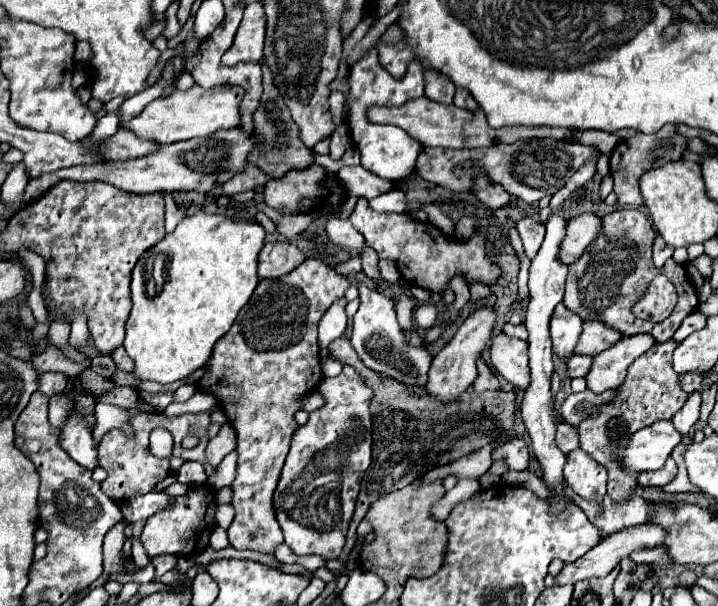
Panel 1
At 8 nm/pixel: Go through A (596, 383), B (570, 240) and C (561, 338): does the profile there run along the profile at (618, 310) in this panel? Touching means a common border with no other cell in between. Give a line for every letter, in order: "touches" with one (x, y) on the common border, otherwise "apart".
A: touches (641, 333)
B: touches (588, 244)
C: touches (572, 312)

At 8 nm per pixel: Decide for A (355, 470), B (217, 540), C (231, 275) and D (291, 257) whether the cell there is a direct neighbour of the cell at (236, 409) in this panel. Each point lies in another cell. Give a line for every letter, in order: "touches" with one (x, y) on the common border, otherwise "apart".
A: touches (276, 486)
B: touches (227, 536)
C: touches (233, 321)
D: touches (284, 274)

